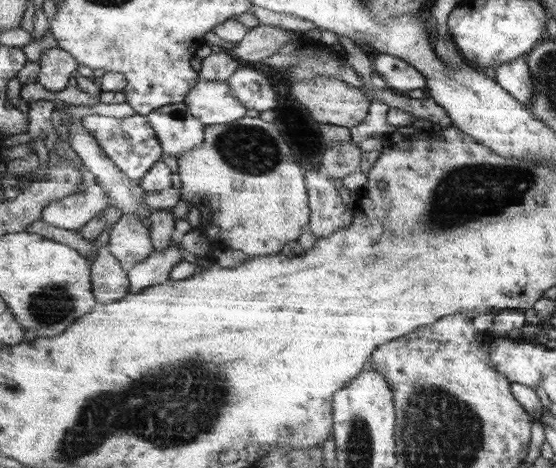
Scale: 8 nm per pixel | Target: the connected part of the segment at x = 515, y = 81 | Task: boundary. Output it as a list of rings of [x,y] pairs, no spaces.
[[[528,55],[522,56],[495,68],[495,81],[527,107],[533,103],[535,96],[528,58]]]

